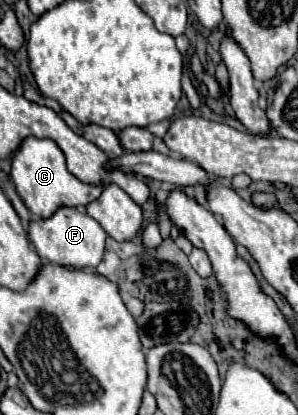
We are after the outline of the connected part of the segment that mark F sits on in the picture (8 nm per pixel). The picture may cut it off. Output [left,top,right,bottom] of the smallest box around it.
[28,208,106,270]

